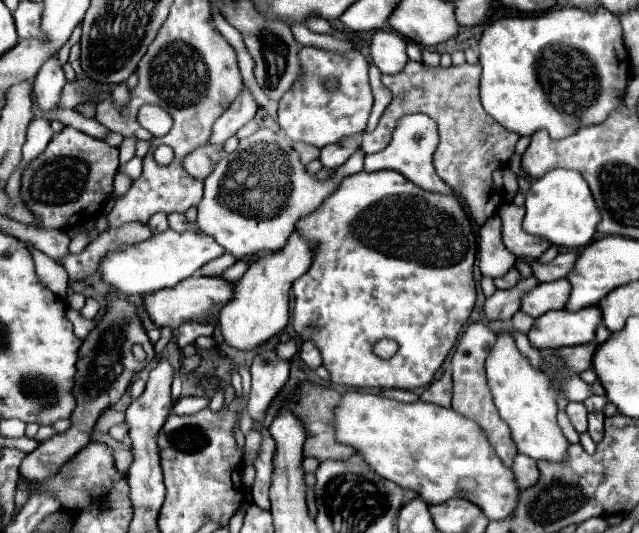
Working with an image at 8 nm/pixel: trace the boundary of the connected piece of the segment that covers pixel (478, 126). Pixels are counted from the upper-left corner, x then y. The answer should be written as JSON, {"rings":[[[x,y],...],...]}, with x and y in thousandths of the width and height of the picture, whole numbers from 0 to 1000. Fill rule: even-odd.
{"rings":[[[643,113],[631,128],[631,135],[615,143],[596,143],[599,158],[612,169],[615,188],[599,210],[593,236],[581,251],[565,251],[565,278],[571,281],[571,289],[599,281],[613,261],[621,225],[637,214],[662,210],[674,218],[687,248],[687,270],[678,289],[681,323],[696,345],[703,345],[712,356],[731,402],[750,424],[756,424],[787,379],[787,356],[784,353],[778,356],[772,345],[772,319],[787,315],[793,308],[812,255],[793,248],[756,206],[750,188],[750,146],[753,146],[750,120],[674,128]],[[781,259],[797,259],[797,263],[781,263]]]}

